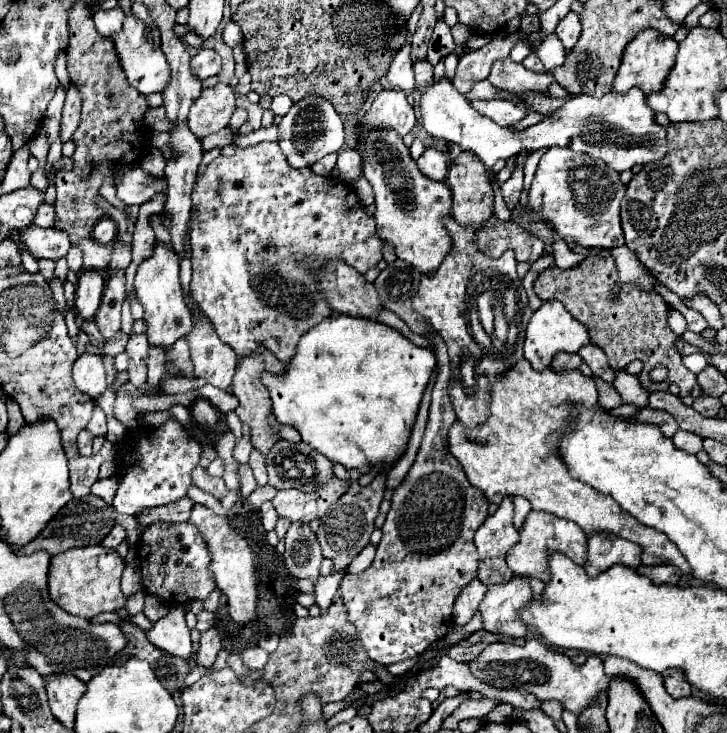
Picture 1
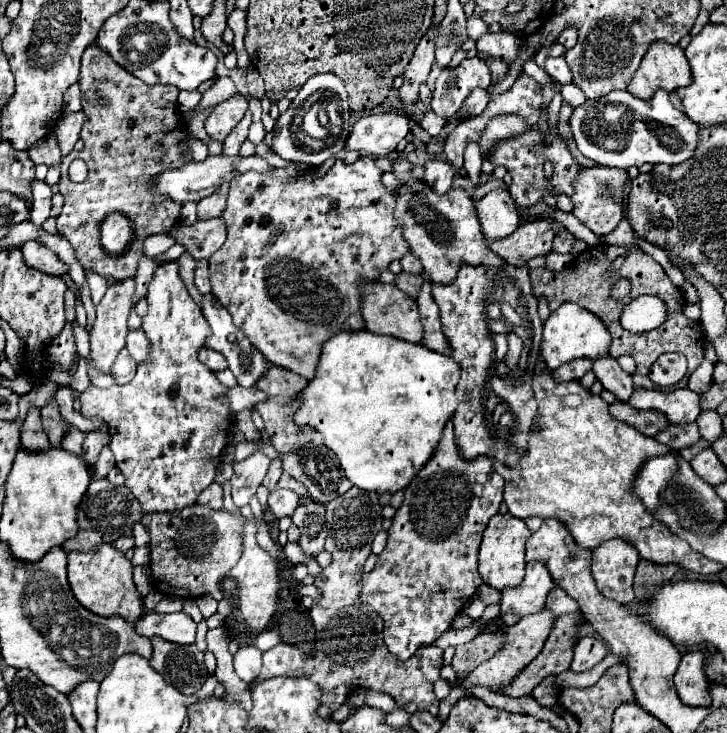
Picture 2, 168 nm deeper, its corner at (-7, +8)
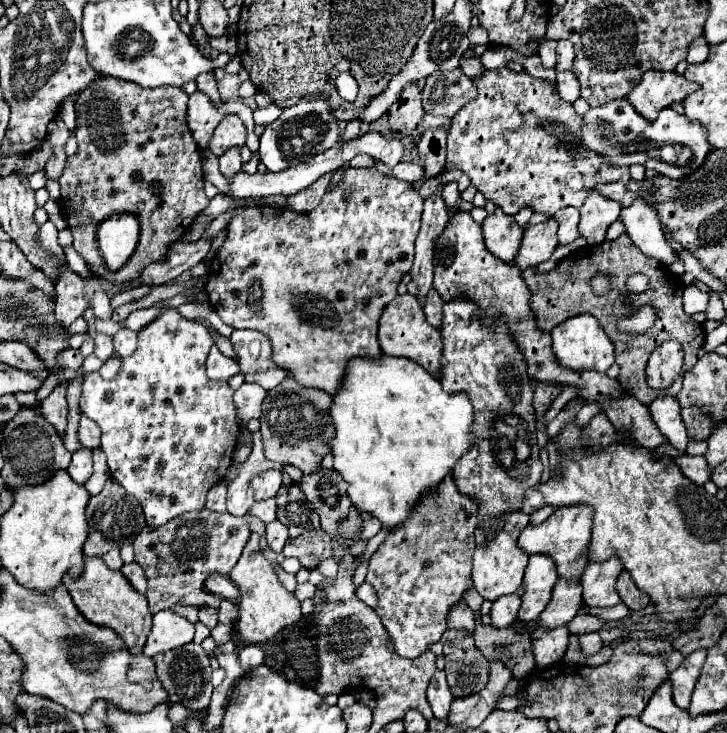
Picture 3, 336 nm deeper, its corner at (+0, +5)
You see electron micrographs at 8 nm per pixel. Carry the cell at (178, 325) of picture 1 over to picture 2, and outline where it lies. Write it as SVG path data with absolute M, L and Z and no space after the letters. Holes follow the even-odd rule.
M177 260L161 262L155 268L147 290L147 302L149 312L143 318L143 324L145 336L153 346L149 360L137 366L135 378L127 384L113 384L111 388L91 386L85 390L81 394L81 412L83 416L101 416L107 422L111 436L109 448L115 454L117 468L127 478L125 486L133 492L139 504L143 504L143 512L175 512L195 504L199 492L213 482L219 456L227 446L227 430L231 426L233 412L227 404L213 400L227 388L221 386L215 374L197 358L197 352L211 334L211 328L181 280Z

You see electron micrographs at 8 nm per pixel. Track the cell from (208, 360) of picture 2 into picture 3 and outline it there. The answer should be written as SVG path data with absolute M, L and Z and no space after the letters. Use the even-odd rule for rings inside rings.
M216 345L210 349L206 365L208 365L208 377L216 379L216 381L226 381L226 379L234 377L240 371L238 363L234 359L222 355Z

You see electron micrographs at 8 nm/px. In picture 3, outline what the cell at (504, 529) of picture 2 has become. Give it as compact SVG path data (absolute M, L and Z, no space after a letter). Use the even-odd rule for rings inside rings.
M510 513L504 515L504 527L502 531L488 543L486 547L478 547L474 553L474 569L472 569L472 579L474 579L474 587L476 591L488 599L488 601L496 601L498 597L510 595L514 593L520 585L522 585L522 577L524 577L524 567L528 565L528 555L518 547L518 537L522 533L522 529L530 523L530 515L528 513Z

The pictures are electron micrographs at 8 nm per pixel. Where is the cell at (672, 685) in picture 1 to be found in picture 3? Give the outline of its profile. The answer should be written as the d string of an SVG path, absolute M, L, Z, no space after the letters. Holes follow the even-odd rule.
M704 649L694 651L692 655L688 655L682 661L682 665L674 673L670 673L670 683L672 683L672 689L674 689L674 703L680 709L688 709L690 697L692 697L696 679L700 677L704 661L706 661L706 651Z

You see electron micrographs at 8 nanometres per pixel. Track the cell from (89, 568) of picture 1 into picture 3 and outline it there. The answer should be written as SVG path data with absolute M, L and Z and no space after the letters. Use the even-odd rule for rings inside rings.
M86 557L84 573L80 579L74 581L70 575L64 575L62 583L68 589L74 605L90 623L114 629L124 639L130 653L142 653L148 631L152 627L152 613L148 609L146 597L140 595L120 571L108 569L100 557Z

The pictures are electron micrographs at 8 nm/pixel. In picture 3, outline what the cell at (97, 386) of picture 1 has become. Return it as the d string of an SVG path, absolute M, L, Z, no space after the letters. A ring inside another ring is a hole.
M96 333L96 351L94 351L94 355L98 357L98 359L102 359L102 361L106 361L106 359L110 359L112 355L114 355L114 347L112 347L112 339L108 337L108 335L102 335L102 333Z

